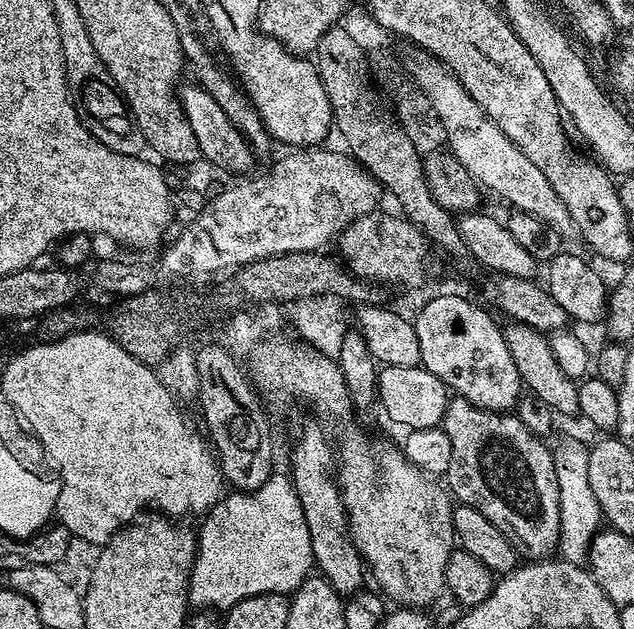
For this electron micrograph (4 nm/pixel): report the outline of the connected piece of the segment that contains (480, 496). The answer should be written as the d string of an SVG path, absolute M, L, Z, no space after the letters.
M458 398L448 403L441 426L445 434L449 434L449 446L453 446L449 470L445 474L450 495L459 504L481 510L481 514L485 514L485 518L489 518L489 522L493 522L493 526L497 526L497 530L501 530L501 534L509 538L509 542L524 561L534 562L554 557L559 547L561 506L552 449L547 449L540 437L525 430L525 425L518 416L475 408L467 400Z

